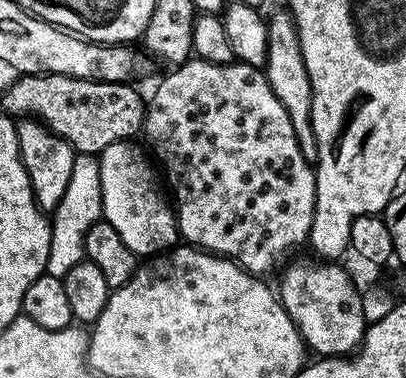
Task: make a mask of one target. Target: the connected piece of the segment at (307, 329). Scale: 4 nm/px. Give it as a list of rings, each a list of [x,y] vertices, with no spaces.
[[[303,258],[300,262],[288,261],[282,267],[283,279],[279,282],[279,290],[277,286],[277,297],[282,302],[287,314],[295,321],[295,326],[299,330],[304,343],[308,347],[311,346],[316,350],[316,355],[350,355],[352,352],[358,351],[360,343],[363,340],[364,331],[368,327],[368,323],[363,319],[361,312],[361,300],[363,295],[360,287],[355,287],[351,283],[351,278],[345,271],[331,260],[314,260]]]

